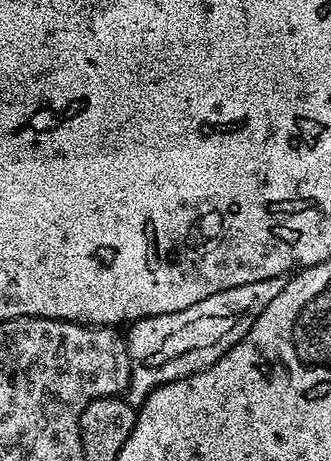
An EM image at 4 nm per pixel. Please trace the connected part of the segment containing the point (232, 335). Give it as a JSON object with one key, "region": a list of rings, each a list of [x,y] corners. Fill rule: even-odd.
{"region":[[[271,278],[238,284],[238,288],[226,288],[214,296],[206,296],[206,300],[198,300],[198,304],[190,304],[190,308],[182,308],[182,312],[140,318],[131,323],[128,334],[126,330],[132,369],[132,381],[126,391],[128,401],[139,404],[154,388],[213,366],[250,332],[254,320],[282,292],[284,283],[284,278]]]}

